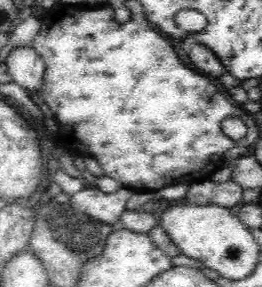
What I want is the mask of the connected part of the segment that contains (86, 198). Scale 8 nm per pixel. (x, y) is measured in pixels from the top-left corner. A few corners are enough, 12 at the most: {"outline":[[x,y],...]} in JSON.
{"outline":[[84,188],[70,206],[114,227],[133,189]]}

